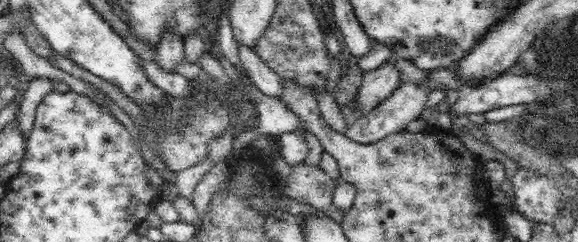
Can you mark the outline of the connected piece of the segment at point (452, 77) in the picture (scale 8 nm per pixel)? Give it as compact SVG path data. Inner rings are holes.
M450 66L450 68L432 68L432 70L426 70L424 72L426 76L422 80L406 80L398 90L394 90L390 94L390 98L386 98L382 104L374 106L372 112L366 112L360 120L356 120L354 124L348 126L346 130L346 138L350 142L356 142L356 144L378 144L380 140L384 140L386 136L390 134L400 134L400 132L408 132L408 126L418 120L422 116L422 112L426 110L426 102L432 94L432 90L462 90L462 86L472 86L472 88L478 88L482 86L482 82L488 82L488 80L494 80L498 76L502 76L504 72L500 74L494 74L494 76L484 76L484 78L464 78L458 74L458 68L456 66Z

